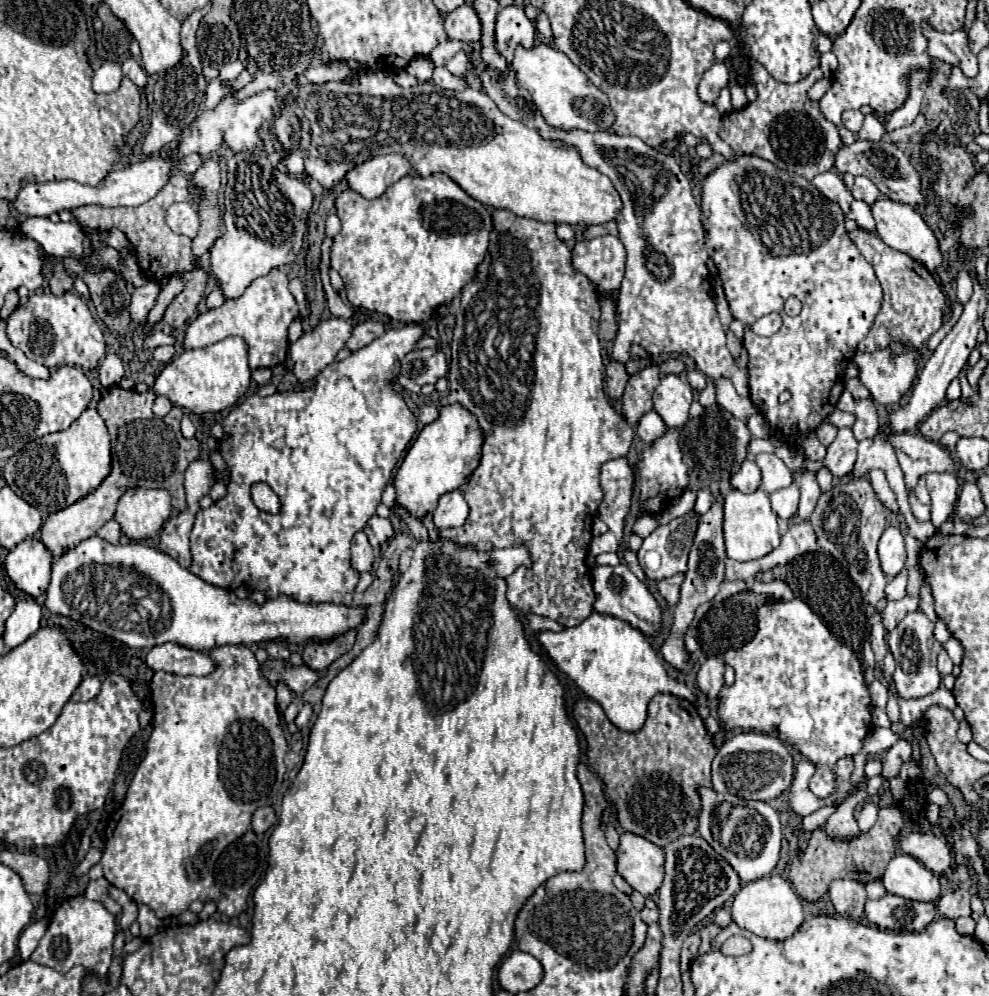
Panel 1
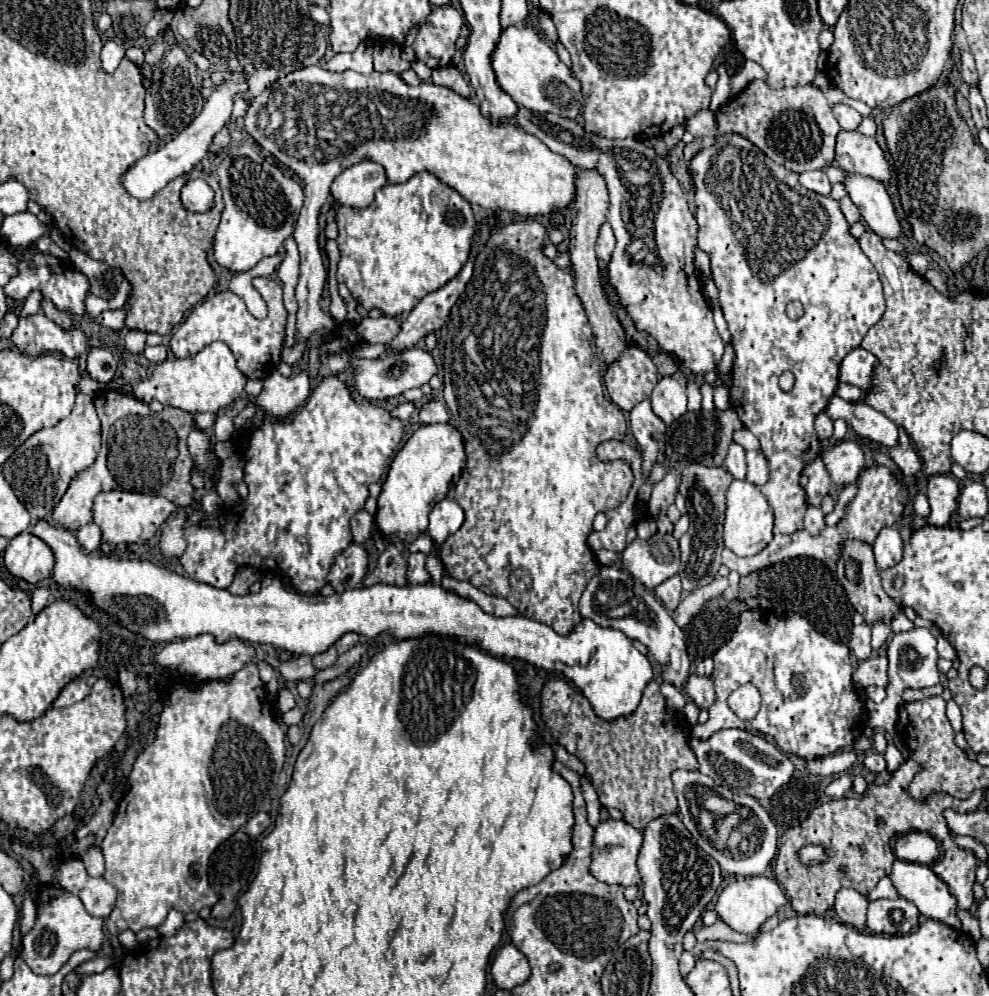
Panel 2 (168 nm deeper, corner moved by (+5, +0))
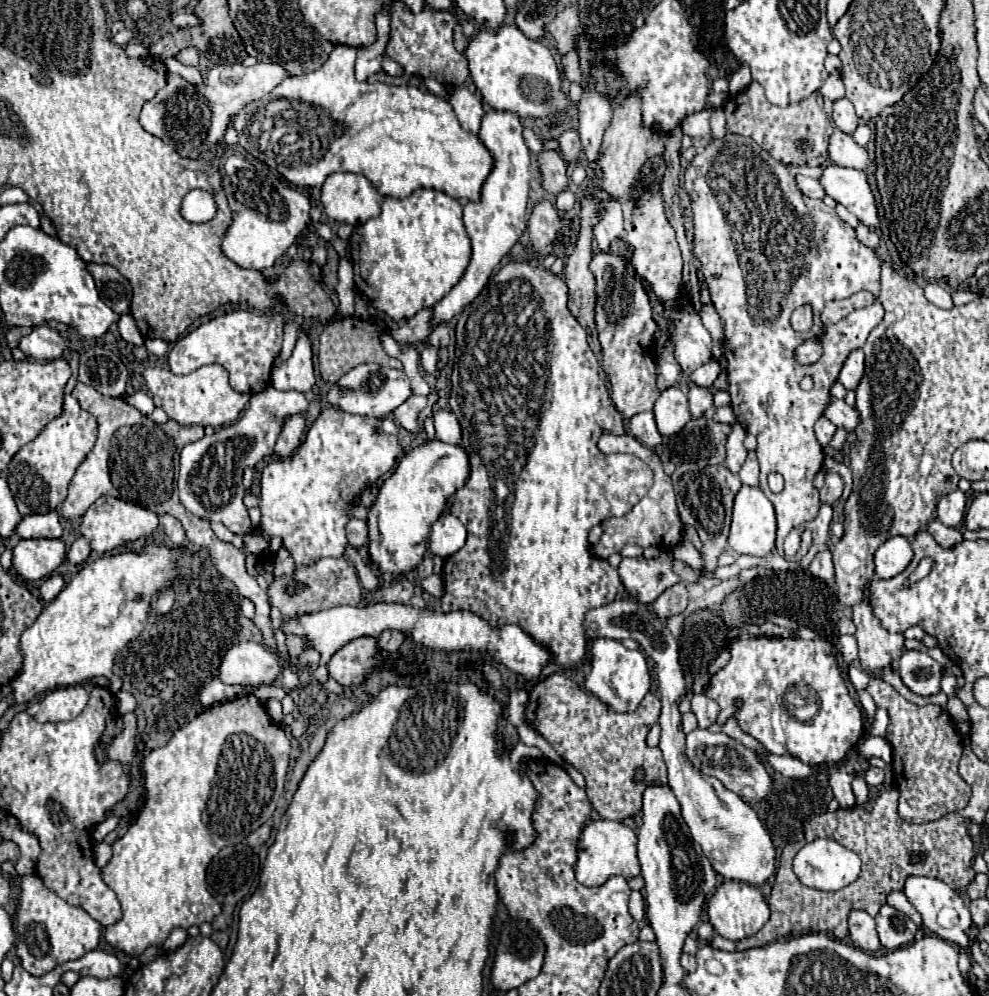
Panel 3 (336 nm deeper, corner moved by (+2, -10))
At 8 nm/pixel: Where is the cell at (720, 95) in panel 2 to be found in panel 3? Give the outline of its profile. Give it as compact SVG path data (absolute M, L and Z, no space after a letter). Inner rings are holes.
M722 108L714 110L714 114L710 116L710 130L712 130L714 138L724 138L726 136L726 118L724 118Z

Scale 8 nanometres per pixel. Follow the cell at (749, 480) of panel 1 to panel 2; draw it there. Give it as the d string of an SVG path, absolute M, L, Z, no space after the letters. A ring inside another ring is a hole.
M731 444L727 460L725 460L725 470L737 478L737 480L745 480L747 474L747 462L745 462L745 450L739 444Z

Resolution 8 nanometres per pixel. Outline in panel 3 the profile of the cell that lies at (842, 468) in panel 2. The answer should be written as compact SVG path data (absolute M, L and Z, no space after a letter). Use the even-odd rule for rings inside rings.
M826 474L826 484L820 488L820 502L834 504L842 496L842 478L838 474Z

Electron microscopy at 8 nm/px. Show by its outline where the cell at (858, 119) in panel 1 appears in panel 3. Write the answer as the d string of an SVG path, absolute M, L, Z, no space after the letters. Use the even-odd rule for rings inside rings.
M840 98L834 102L834 122L842 132L854 134L854 130L858 126L858 116L848 98Z

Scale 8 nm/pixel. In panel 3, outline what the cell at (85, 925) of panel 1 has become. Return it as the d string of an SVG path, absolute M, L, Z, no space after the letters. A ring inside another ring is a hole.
M36 874L22 876L20 888L20 908L16 914L16 954L30 974L42 976L54 966L68 960L78 960L98 946L102 926L94 918L90 918L86 910L70 906L52 890L46 890Z

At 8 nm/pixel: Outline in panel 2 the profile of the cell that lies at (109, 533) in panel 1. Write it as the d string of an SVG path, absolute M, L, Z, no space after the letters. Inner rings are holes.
M87 524L87 526L83 526L79 532L77 532L77 540L79 540L79 544L87 550L87 552L93 552L93 550L97 550L99 548L99 544L101 544L101 528L97 526L97 524Z

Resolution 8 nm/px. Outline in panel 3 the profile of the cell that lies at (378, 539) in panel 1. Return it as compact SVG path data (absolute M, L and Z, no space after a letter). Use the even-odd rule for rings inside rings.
M350 518L348 524L346 524L346 538L348 538L348 544L354 546L354 548L364 546L366 538L368 538L368 526L366 526L366 522Z

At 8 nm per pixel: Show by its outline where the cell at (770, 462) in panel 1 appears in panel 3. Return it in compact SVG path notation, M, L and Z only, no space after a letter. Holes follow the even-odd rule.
M748 452L748 458L746 458L746 462L742 464L738 476L740 476L740 480L742 480L744 484L756 486L756 484L758 484L758 474L760 474L760 470L758 470L756 454L754 454L754 452Z

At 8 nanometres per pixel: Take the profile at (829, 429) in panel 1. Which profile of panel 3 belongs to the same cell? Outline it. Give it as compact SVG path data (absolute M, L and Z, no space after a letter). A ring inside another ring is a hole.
M820 416L820 418L818 418L818 422L814 424L814 432L816 432L818 442L820 442L822 446L826 446L826 444L832 440L832 436L834 436L836 426L834 426L834 424L832 424L828 418Z

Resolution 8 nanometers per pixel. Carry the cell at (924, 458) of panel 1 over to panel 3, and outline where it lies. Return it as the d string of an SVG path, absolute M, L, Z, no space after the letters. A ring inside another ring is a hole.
M830 398L824 416L834 424L834 426L844 426L846 430L854 430L858 426L858 410L850 408L844 400Z

